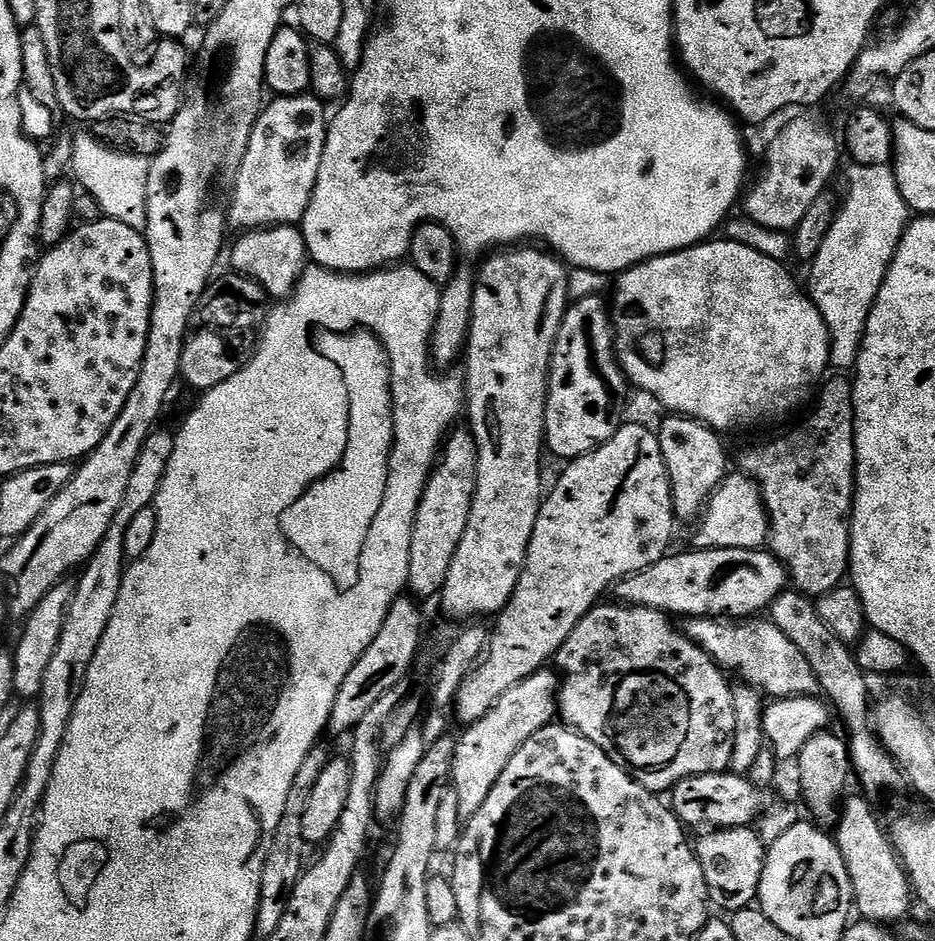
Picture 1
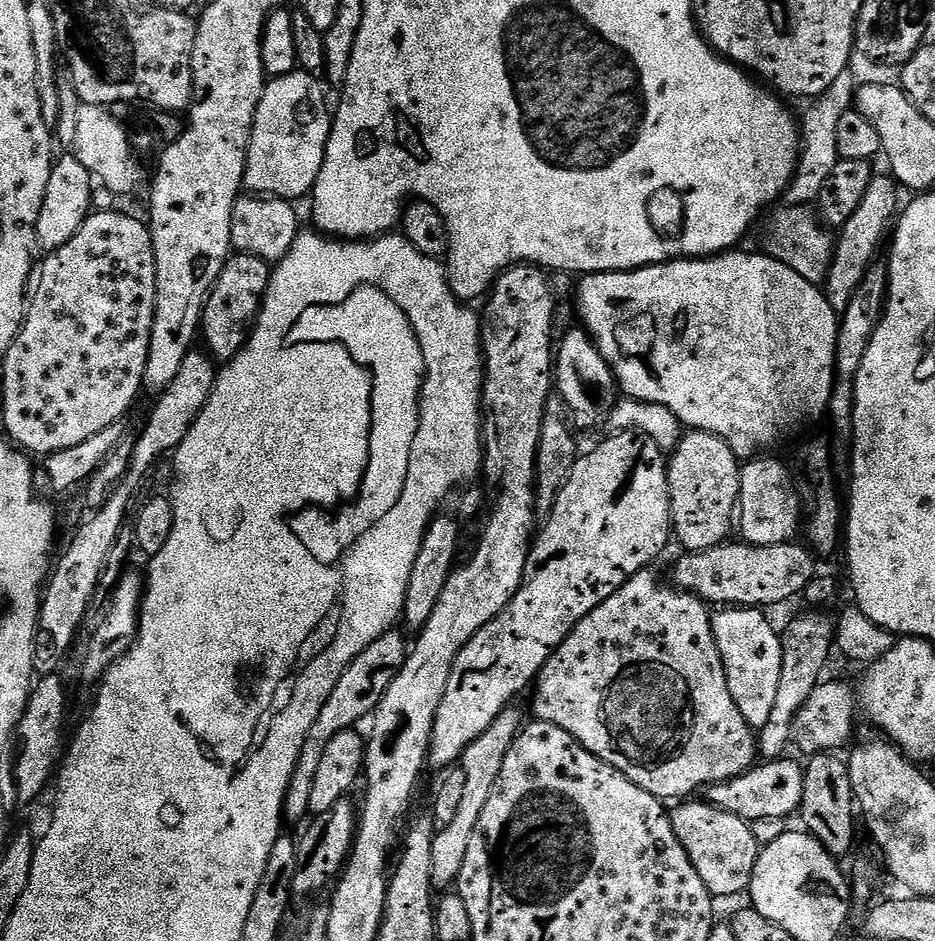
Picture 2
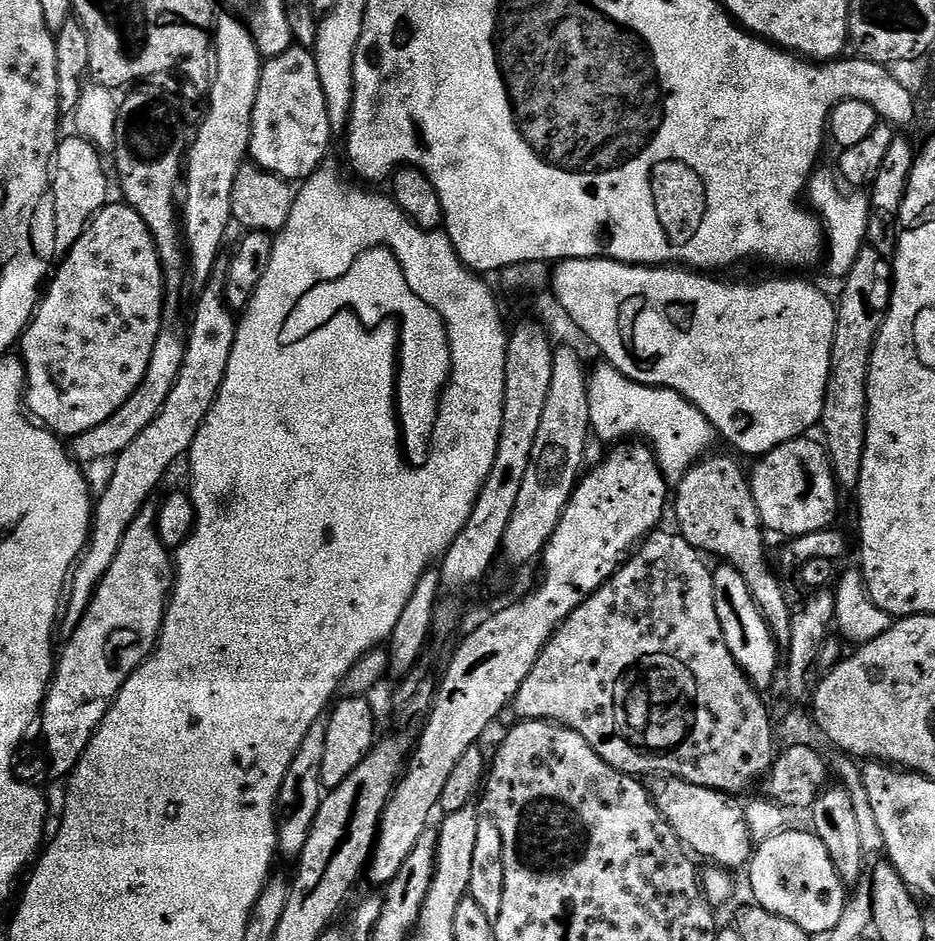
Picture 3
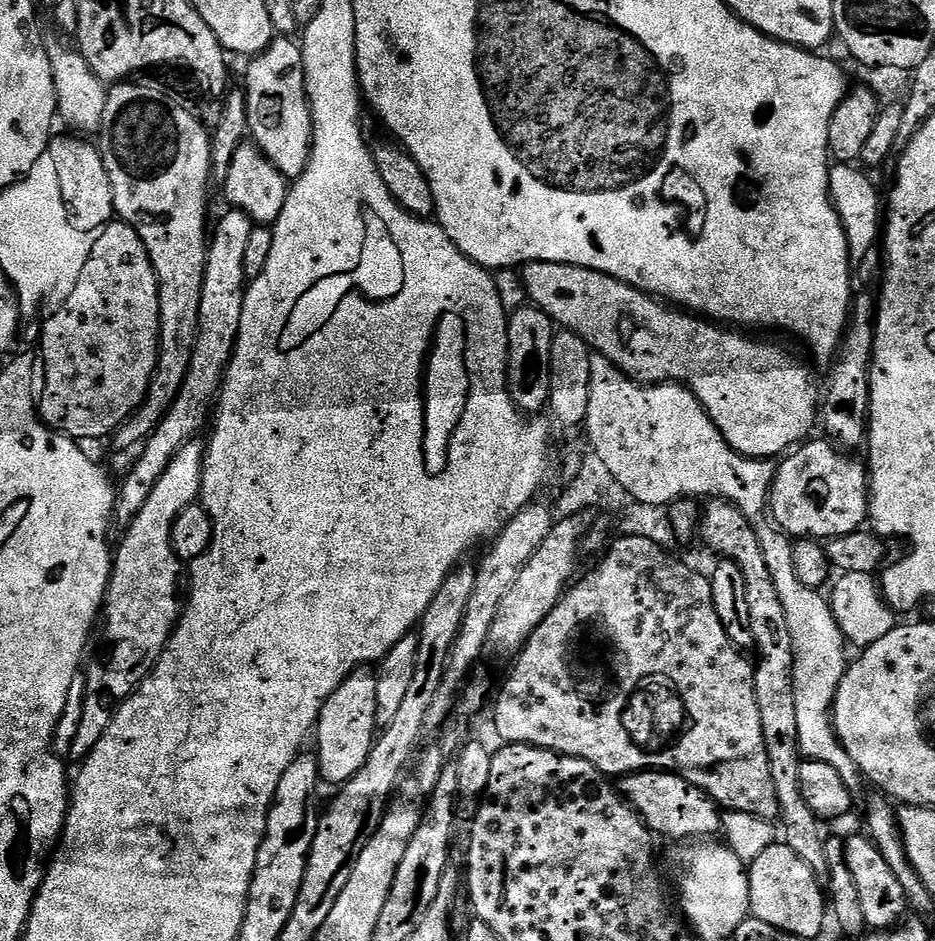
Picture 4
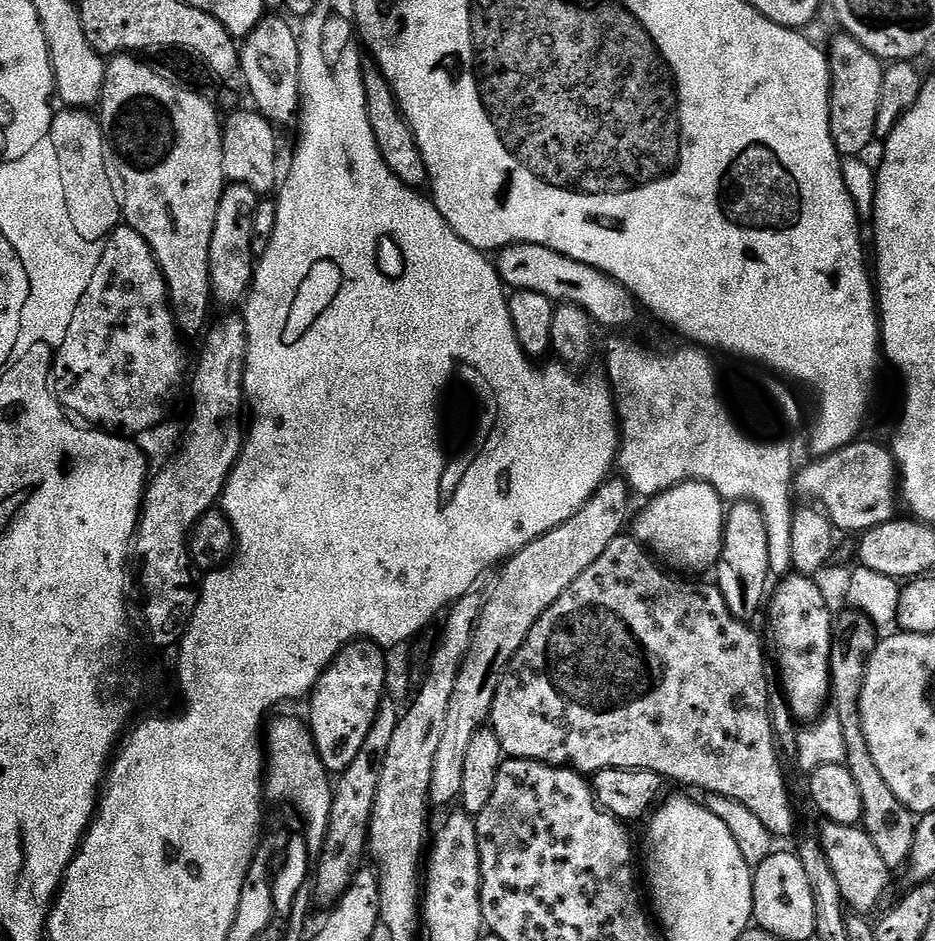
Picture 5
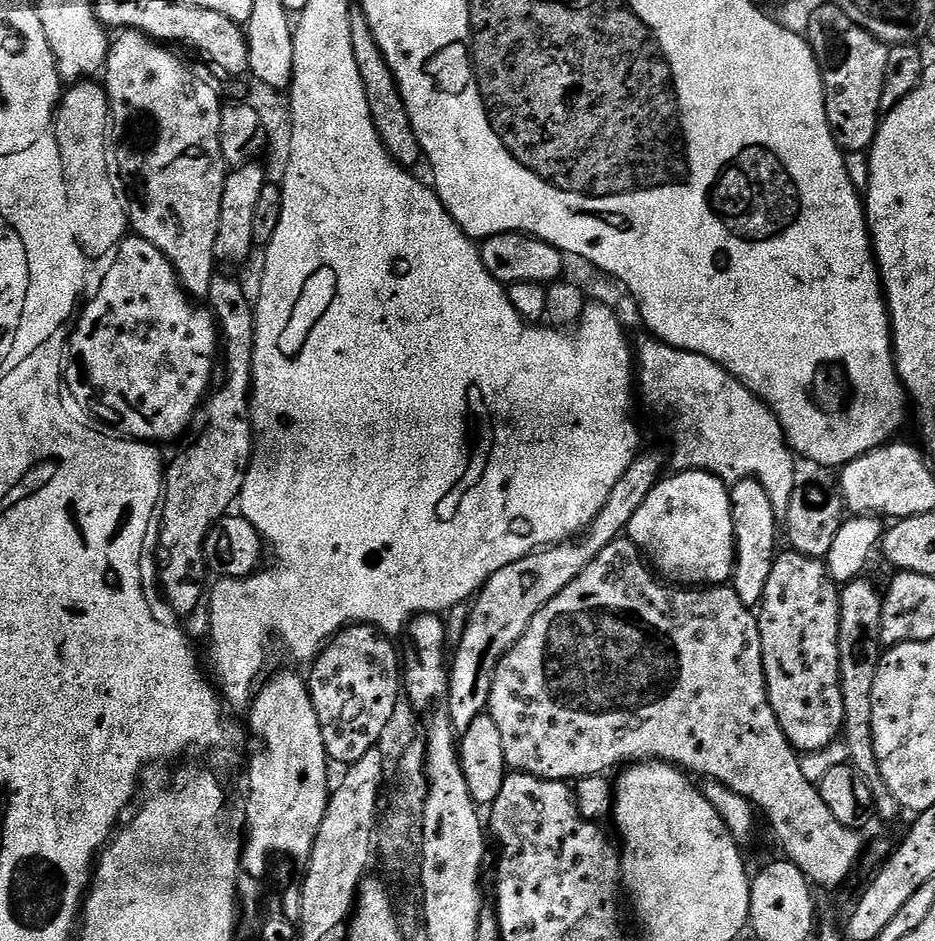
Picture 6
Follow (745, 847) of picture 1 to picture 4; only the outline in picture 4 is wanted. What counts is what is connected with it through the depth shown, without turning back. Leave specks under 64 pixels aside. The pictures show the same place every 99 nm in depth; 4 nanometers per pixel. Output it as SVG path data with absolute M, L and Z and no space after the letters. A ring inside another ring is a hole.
M629 772L619 777L618 791L657 837L669 836L672 840L688 840L691 836L712 838L715 832L717 835L721 831L722 812L716 801L675 772Z

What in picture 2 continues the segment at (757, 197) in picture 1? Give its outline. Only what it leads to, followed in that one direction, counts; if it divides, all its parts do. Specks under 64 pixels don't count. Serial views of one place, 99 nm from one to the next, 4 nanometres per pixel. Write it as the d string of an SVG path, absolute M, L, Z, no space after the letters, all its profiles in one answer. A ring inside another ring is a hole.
M853 69L838 74L834 82L827 87L822 95L815 97L804 116L800 118L800 152L796 162L796 170L792 176L786 193L787 201L791 204L809 205L819 199L822 186L837 165L838 123L842 114L849 111L855 103L856 89L859 88L859 79L856 80Z

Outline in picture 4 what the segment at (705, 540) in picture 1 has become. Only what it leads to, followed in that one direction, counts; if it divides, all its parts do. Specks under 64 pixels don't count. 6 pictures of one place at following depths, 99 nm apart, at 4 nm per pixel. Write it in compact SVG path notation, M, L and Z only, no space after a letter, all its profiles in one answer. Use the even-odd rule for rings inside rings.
M827 439L811 440L789 451L776 464L776 477L768 496L771 519L780 531L793 538L815 538L821 542L827 542L833 536L861 531L869 519L865 461L855 460L852 457L855 455L841 450Z

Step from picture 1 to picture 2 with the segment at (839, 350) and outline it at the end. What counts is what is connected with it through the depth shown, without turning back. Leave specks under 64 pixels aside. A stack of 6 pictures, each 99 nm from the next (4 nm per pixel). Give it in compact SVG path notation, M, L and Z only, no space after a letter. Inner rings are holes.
M875 175L858 210L854 212L840 230L838 241L835 243L832 264L828 270L826 294L829 303L837 310L843 310L851 299L852 294L860 284L861 278L869 271L869 264L880 244L880 240L893 218L897 215L898 196L895 181L887 175Z

